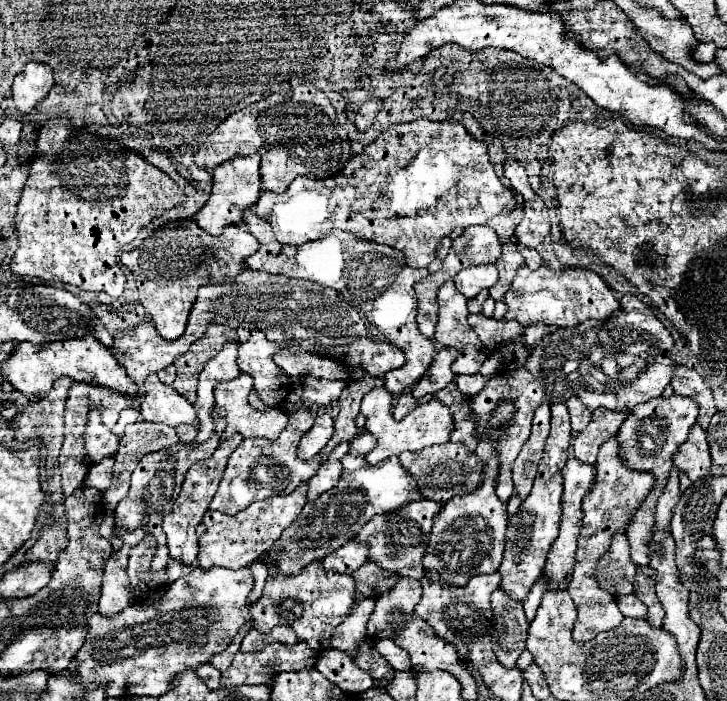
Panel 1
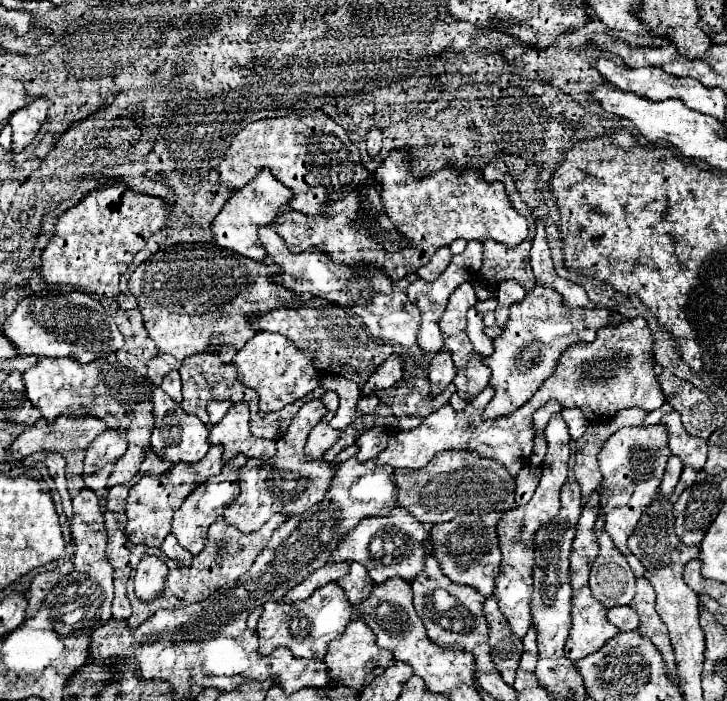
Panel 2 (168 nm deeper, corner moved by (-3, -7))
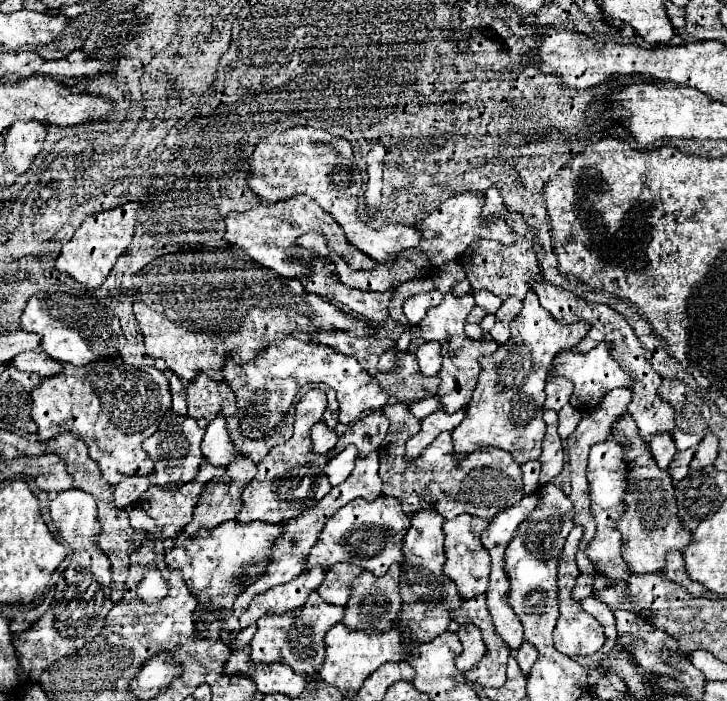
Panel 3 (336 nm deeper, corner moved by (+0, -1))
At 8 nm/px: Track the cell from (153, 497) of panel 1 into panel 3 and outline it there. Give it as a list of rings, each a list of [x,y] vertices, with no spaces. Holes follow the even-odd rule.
[[[203,459],[203,463],[199,465],[199,473],[197,479],[183,483],[183,485],[171,485],[171,487],[159,487],[159,485],[151,485],[137,501],[137,505],[157,523],[159,531],[161,531],[161,539],[165,537],[177,537],[181,527],[185,527],[191,521],[193,515],[193,505],[197,505],[201,489],[205,485],[205,481],[211,481],[215,477],[221,477],[221,473],[225,473],[225,469],[217,469],[215,465],[209,465],[209,461]]]

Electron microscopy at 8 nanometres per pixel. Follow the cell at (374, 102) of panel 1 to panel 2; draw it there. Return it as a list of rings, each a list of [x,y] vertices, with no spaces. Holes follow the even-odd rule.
[[[372,127],[368,133],[366,133],[366,145],[368,145],[368,155],[370,157],[376,157],[382,149],[382,131],[378,127]]]

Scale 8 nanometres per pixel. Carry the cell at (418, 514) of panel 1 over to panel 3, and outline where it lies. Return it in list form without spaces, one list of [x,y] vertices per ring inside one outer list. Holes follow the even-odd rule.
[[[381,495],[375,501],[365,501],[365,499],[351,501],[337,515],[333,515],[333,519],[327,521],[317,545],[313,545],[313,549],[309,553],[307,569],[313,565],[321,565],[327,571],[335,563],[349,561],[349,563],[359,565],[365,571],[381,577],[387,573],[387,569],[393,563],[403,561],[401,547],[403,547],[405,531],[409,529],[409,521],[411,521],[411,517],[403,513],[401,503],[393,497]]]

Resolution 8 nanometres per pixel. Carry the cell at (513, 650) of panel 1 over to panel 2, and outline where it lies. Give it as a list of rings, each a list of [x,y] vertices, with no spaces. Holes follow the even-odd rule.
[[[488,597],[484,601],[484,617],[490,627],[490,655],[496,665],[496,671],[508,685],[512,685],[522,655],[522,639],[512,635],[494,597]]]

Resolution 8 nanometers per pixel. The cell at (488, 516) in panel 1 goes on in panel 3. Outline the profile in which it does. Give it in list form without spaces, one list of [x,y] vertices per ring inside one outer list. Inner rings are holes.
[[[459,515],[451,521],[443,523],[445,531],[445,565],[443,573],[453,579],[459,587],[459,593],[463,599],[473,599],[479,593],[487,591],[489,585],[489,567],[491,567],[491,557],[487,549],[481,545],[481,531],[487,527],[485,517],[475,517],[475,515]]]

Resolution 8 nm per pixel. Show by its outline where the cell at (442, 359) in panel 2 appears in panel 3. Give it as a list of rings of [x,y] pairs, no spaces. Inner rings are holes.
[[[429,341],[429,343],[423,343],[419,349],[417,349],[417,361],[419,361],[419,367],[421,367],[421,373],[427,375],[427,377],[435,377],[439,375],[441,371],[441,343],[439,341]]]

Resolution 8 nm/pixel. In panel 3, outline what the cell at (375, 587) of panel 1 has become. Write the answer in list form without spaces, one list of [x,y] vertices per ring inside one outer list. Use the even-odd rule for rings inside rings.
[[[337,563],[337,565],[333,565],[333,567],[327,571],[327,575],[325,575],[323,583],[319,585],[317,593],[319,593],[325,601],[329,601],[329,603],[333,603],[333,605],[343,605],[343,607],[345,607],[347,601],[349,601],[351,583],[353,583],[353,579],[355,579],[357,575],[361,575],[361,573],[363,573],[363,569],[357,567],[357,565]]]

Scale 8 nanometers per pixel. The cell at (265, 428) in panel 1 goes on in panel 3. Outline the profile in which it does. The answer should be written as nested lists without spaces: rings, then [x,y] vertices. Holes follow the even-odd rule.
[[[217,415],[205,431],[205,437],[201,441],[201,451],[207,457],[207,461],[215,467],[227,467],[231,461],[237,459],[247,459],[231,441],[227,425],[225,425],[225,417]]]

